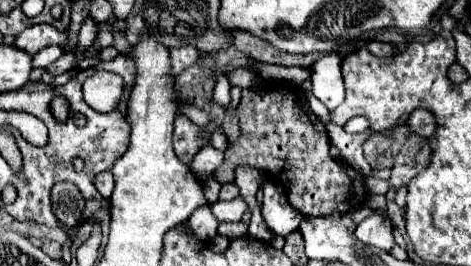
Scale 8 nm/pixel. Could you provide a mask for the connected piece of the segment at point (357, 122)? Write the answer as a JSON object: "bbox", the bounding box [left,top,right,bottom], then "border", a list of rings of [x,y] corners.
{"bbox":[344,117,368,133],"border":[[[352,117],[346,125],[344,125],[344,131],[346,133],[364,133],[368,129],[368,119],[364,117]]]}

